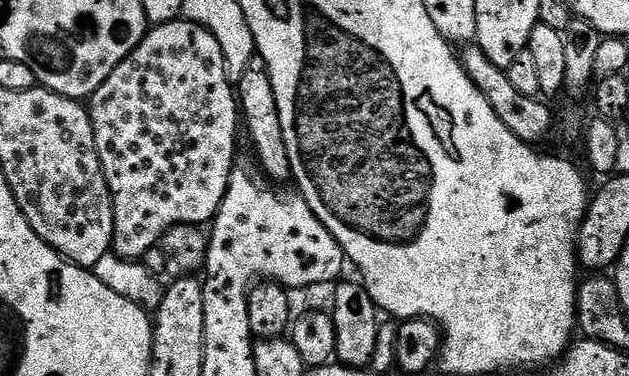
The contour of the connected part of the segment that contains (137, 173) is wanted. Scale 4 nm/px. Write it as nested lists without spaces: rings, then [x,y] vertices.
[[[185,19],[169,21],[163,25],[155,25],[147,28],[144,39],[129,53],[100,83],[100,87],[88,99],[88,112],[92,131],[96,139],[96,155],[100,155],[100,167],[104,167],[104,179],[108,183],[108,191],[111,199],[114,200],[114,244],[112,252],[117,257],[123,257],[126,261],[138,261],[145,258],[149,249],[155,248],[161,242],[162,236],[165,235],[172,227],[177,225],[196,225],[199,227],[213,222],[218,213],[220,203],[228,191],[230,176],[236,164],[234,158],[234,144],[238,141],[238,129],[240,133],[240,106],[236,96],[236,89],[228,81],[226,74],[226,65],[224,51],[221,50],[220,43],[217,42],[214,34],[210,33],[204,26]]]

